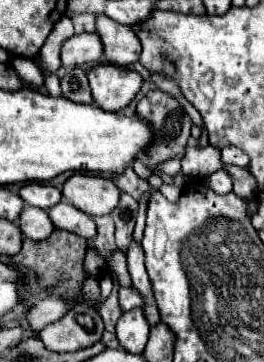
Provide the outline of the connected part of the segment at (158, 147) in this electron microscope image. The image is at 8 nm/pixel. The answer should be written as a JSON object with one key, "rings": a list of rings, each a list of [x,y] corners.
{"rings":[[[155,88],[143,100],[139,100],[137,114],[149,120],[155,128],[155,142],[147,150],[147,156],[153,164],[159,164],[185,152],[193,122],[189,114],[181,108],[179,100]]]}

